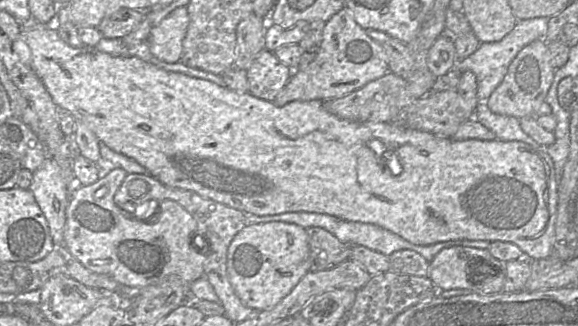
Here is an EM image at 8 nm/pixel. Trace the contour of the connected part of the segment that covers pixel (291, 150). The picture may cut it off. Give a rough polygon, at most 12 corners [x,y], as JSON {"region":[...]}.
{"region":[[21,22],[163,185],[549,257],[546,147],[276,106]]}

